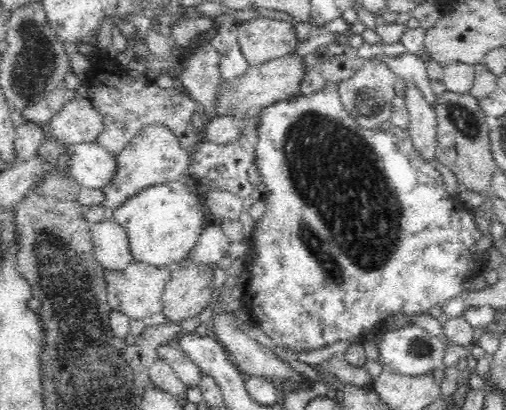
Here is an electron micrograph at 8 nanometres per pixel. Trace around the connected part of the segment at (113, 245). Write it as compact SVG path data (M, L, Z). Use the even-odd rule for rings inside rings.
M109 220L107 223L90 224L94 256L107 272L122 272L130 268L132 257L123 229Z

